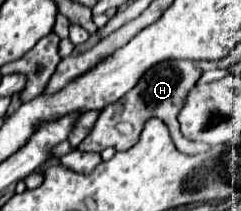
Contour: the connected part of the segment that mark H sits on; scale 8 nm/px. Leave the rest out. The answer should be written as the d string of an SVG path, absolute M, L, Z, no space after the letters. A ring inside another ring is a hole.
M170 60L170 62L160 62L158 66L150 68L142 76L142 82L138 82L138 86L134 86L134 90L130 90L118 102L106 106L100 112L100 118L96 120L92 132L80 142L78 150L82 150L82 152L102 152L108 146L112 146L116 150L128 150L138 140L138 134L142 132L142 122L146 122L146 118L150 118L150 116L158 116L168 124L170 136L174 138L174 144L176 144L178 150L182 150L184 154L206 152L210 146L184 138L182 132L180 132L178 120L176 120L178 110L182 108L182 102L184 102L186 94L196 84L200 74L202 74L202 68L194 60Z

